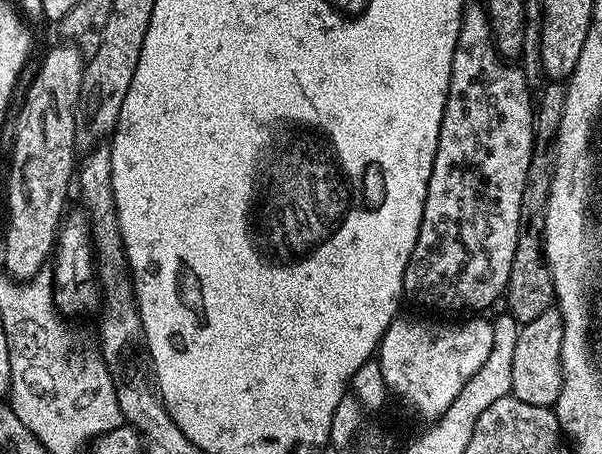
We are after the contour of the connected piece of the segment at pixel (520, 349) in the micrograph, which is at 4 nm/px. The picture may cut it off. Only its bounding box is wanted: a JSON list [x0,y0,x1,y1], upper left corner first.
[511,307,563,408]

